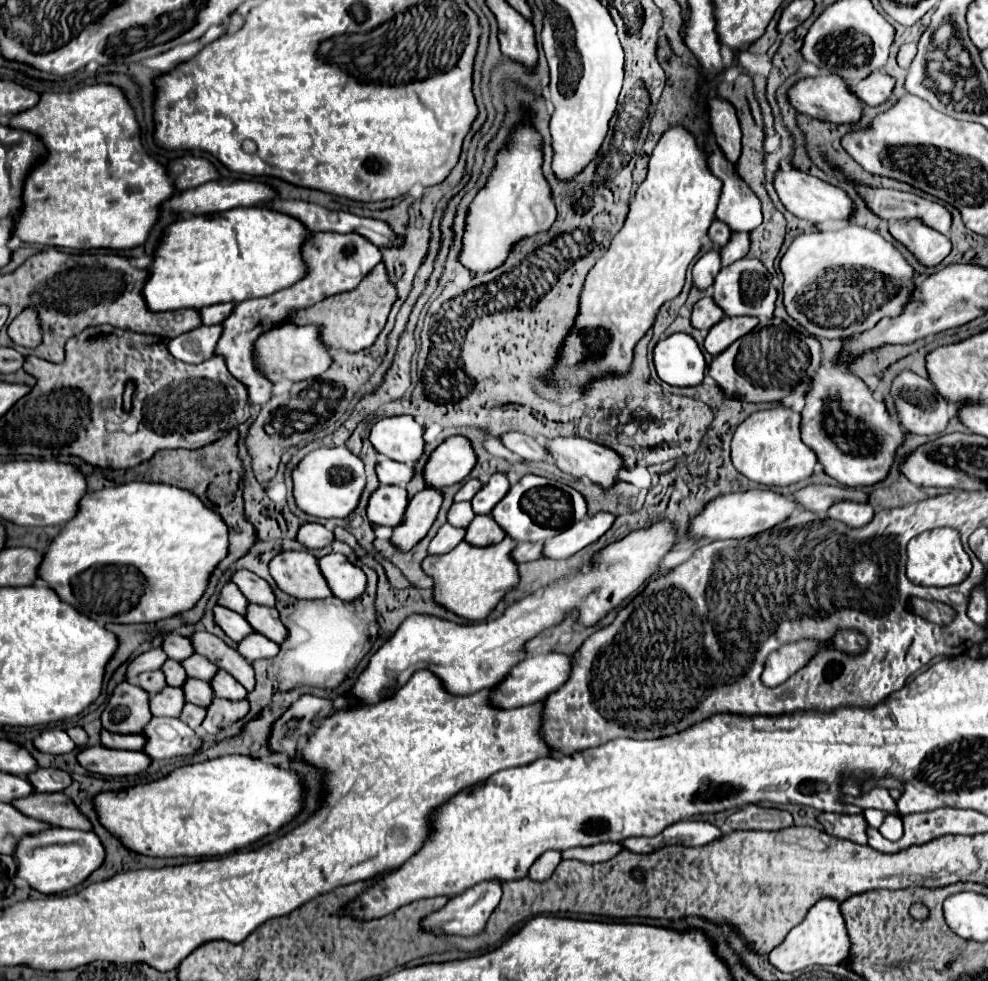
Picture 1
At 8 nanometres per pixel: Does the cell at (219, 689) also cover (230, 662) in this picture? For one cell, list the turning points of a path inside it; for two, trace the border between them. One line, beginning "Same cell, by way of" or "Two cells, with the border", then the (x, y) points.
Two cells, with the border (218, 669), (225, 670), (225, 672), (228, 672), (231, 676), (233, 676), (235, 680), (238, 680), (247, 689), (248, 693)

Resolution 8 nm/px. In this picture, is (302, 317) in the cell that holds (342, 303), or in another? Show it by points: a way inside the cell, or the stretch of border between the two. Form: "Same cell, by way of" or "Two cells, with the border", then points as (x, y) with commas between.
Same cell, by way of (322, 311)

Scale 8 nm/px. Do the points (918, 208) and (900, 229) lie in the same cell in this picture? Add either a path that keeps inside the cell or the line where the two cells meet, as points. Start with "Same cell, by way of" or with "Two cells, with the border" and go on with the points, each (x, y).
Two cells, with the border (888, 223), (900, 219), (917, 219), (925, 223), (925, 226), (929, 226), (929, 228), (933, 228), (933, 230), (948, 236)

